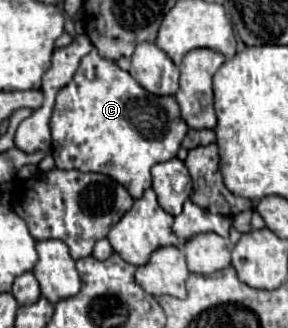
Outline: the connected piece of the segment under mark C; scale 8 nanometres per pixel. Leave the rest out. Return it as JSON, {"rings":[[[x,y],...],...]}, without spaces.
{"rings":[[[96,48],[86,54],[68,86],[56,94],[56,104],[50,118],[52,128],[52,156],[58,168],[100,172],[118,180],[132,198],[142,198],[144,190],[150,188],[152,176],[150,168],[158,162],[172,160],[178,154],[182,138],[188,132],[186,122],[182,122],[178,104],[172,96],[154,96],[146,92],[128,72],[120,70],[116,62],[102,58]]]}

